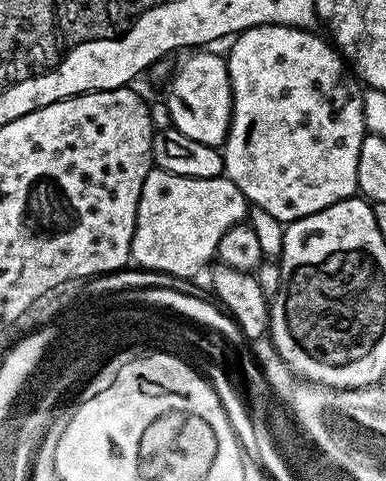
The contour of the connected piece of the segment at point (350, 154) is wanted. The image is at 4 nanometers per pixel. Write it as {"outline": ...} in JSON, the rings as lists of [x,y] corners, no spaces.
{"outline":[[[261,24],[237,33],[232,40],[234,45],[231,46],[230,52],[228,51],[234,113],[230,119],[230,133],[227,134],[225,145],[221,149],[224,175],[245,194],[251,205],[262,207],[268,214],[272,214],[273,218],[281,222],[299,220],[308,214],[316,214],[336,202],[351,199],[358,192],[356,162],[360,162],[360,142],[368,134],[364,88],[346,61],[342,59],[342,53],[325,35],[322,36],[317,36],[310,28],[293,28],[283,24]]]}

